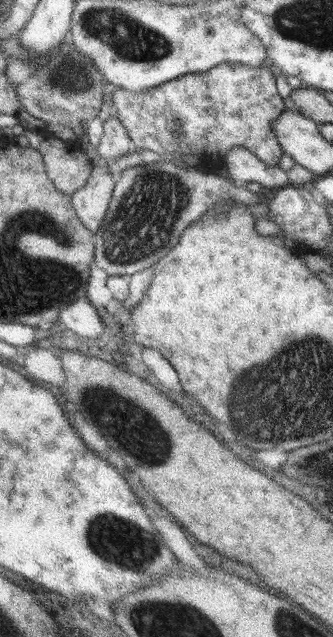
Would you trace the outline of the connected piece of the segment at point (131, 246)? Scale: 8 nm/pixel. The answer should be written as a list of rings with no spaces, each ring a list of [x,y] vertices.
[[[168,159],[121,171],[116,176],[105,216],[93,234],[92,261],[108,276],[132,275],[163,258],[177,244],[181,232],[214,204],[225,199],[245,205],[261,203],[257,194],[243,186],[233,186],[225,179],[191,166],[189,169],[175,167]]]

